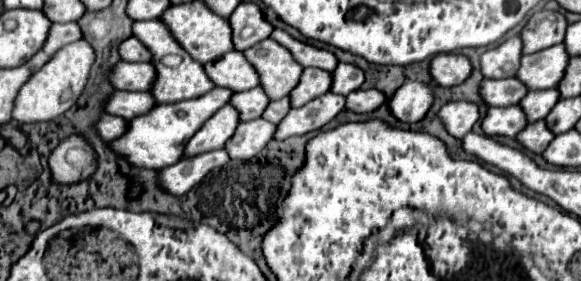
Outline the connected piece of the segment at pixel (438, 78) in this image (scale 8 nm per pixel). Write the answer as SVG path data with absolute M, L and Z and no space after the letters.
M440 54L430 62L430 76L438 86L452 88L462 84L472 72L470 60L462 54Z

